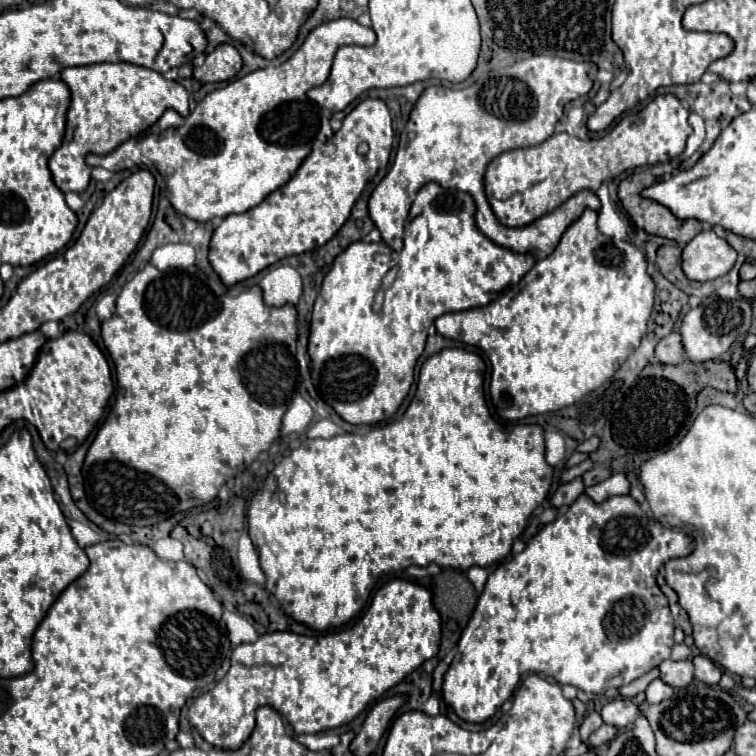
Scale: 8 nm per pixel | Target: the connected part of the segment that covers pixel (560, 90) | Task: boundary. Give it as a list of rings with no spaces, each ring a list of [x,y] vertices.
[[[536,55],[514,63],[512,67],[508,67],[508,61],[502,61],[500,65],[506,69],[488,75],[466,89],[446,89],[440,85],[428,87],[414,105],[400,135],[394,165],[374,189],[368,203],[370,217],[380,229],[384,243],[396,253],[402,249],[404,225],[408,222],[412,197],[428,181],[438,181],[438,185],[444,189],[458,187],[460,191],[468,191],[478,207],[478,229],[494,243],[516,253],[530,253],[536,260],[548,257],[556,249],[568,225],[572,225],[584,209],[590,207],[600,211],[600,199],[596,193],[584,189],[572,195],[552,213],[546,213],[522,229],[500,225],[484,195],[486,165],[508,149],[532,147],[546,141],[554,133],[556,115],[558,121],[563,116],[566,103],[586,95],[592,89],[592,79],[586,73],[586,65],[562,57]]]

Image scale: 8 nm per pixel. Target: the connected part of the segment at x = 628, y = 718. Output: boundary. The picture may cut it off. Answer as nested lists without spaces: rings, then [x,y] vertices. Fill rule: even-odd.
[[[618,697],[608,701],[602,711],[600,711],[602,719],[606,725],[614,725],[614,727],[626,727],[630,723],[636,721],[636,717],[640,715],[638,705],[632,699],[626,697]]]

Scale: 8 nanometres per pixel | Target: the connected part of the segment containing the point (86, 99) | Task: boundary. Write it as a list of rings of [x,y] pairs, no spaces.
[[[94,63],[84,67],[66,67],[62,81],[70,87],[72,99],[62,145],[50,157],[52,179],[62,193],[82,193],[90,183],[90,171],[84,161],[88,153],[108,155],[120,143],[152,127],[166,109],[188,115],[188,93],[176,81],[166,81],[160,73],[132,63]]]

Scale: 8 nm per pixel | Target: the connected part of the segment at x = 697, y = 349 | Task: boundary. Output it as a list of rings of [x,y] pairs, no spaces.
[[[718,295],[706,297],[698,307],[690,309],[682,321],[680,335],[682,335],[682,345],[686,349],[686,357],[694,363],[710,361],[720,357],[730,349],[732,343],[740,341],[752,323],[752,305],[750,301],[744,301],[744,297],[736,299],[722,299]]]

